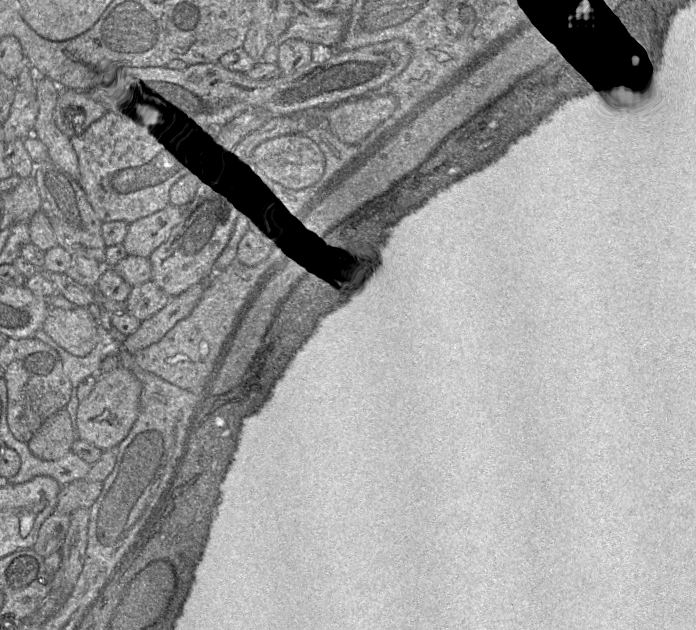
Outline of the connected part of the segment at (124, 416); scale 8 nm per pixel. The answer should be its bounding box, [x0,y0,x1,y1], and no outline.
[76,367,141,452]

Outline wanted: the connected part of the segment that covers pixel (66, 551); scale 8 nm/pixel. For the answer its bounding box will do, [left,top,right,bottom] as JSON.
[60,508,90,605]

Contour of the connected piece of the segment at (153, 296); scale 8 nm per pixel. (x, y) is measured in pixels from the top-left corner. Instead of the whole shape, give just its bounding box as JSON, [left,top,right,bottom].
[125,281,171,322]

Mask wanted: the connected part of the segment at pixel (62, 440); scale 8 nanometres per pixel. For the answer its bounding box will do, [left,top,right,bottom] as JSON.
[27,408,74,461]

